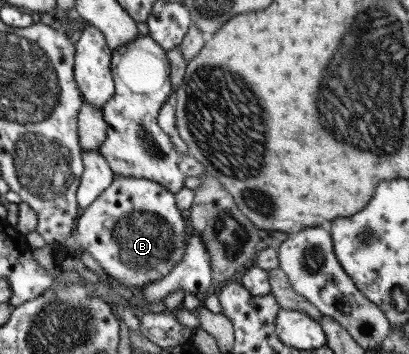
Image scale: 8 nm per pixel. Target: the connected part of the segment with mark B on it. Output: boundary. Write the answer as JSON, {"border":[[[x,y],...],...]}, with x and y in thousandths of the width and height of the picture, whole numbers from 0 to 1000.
{"border":[[[276,497],[269,523],[242,556],[196,596],[183,641],[164,678],[156,686],[130,689],[142,734],[137,751],[147,760],[147,740],[159,720],[191,726],[196,712],[188,698],[203,698],[205,709],[215,709],[220,726],[240,743],[252,771],[264,774],[279,794],[289,794],[289,805],[303,805],[303,811],[357,805],[401,782],[440,737],[452,706],[460,644],[452,599],[430,585],[423,545],[416,545],[399,523],[355,506]]]}

